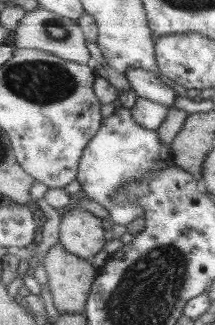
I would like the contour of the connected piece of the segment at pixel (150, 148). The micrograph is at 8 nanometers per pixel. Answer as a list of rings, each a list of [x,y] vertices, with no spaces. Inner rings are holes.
[[[121,106],[115,109],[111,116],[101,120],[101,128],[89,140],[81,154],[76,179],[80,182],[86,197],[109,211],[111,222],[127,226],[131,221],[144,217],[144,210],[136,204],[117,203],[115,192],[133,180],[141,180],[143,176],[169,166],[176,166],[170,145],[161,143],[156,130],[143,128],[133,120],[131,109]]]

